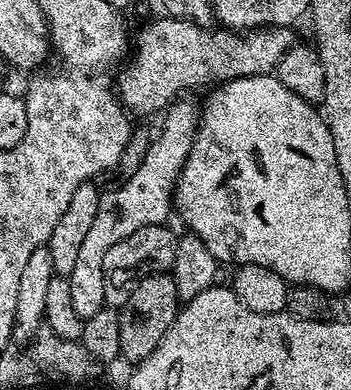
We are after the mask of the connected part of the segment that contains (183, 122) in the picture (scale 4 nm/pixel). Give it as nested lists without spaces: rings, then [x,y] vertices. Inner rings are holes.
[[[172,101],[169,109],[162,115],[163,131],[156,138],[154,135],[150,139],[141,164],[132,174],[122,179],[124,182],[116,190],[99,195],[99,208],[93,220],[93,228],[89,228],[89,236],[85,236],[85,244],[81,244],[81,253],[77,256],[77,265],[69,275],[73,308],[79,318],[92,318],[97,311],[104,309],[108,301],[109,278],[108,275],[103,275],[105,252],[118,246],[125,236],[146,226],[164,225],[170,214],[172,217],[175,182],[179,178],[188,152],[191,151],[191,141],[195,138],[197,125],[197,106],[191,102],[179,101]]]

